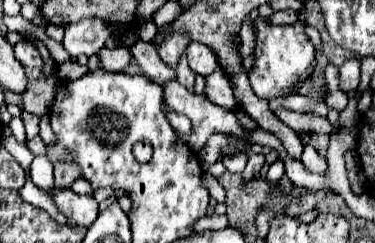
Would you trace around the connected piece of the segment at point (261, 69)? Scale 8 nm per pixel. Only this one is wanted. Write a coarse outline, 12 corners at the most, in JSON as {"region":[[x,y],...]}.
{"region":[[259,24],[249,82],[293,92],[315,68],[305,24]]}

